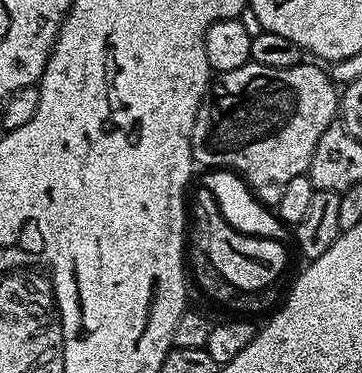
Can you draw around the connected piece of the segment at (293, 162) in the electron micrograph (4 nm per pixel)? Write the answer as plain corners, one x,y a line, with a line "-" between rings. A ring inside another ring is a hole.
250,60
243,68
220,75
210,85
197,113
193,129
194,163
201,168
224,168
241,175
266,206
276,208
287,183
308,171
319,136
339,114
338,87
332,77
317,66
302,64
276,70

